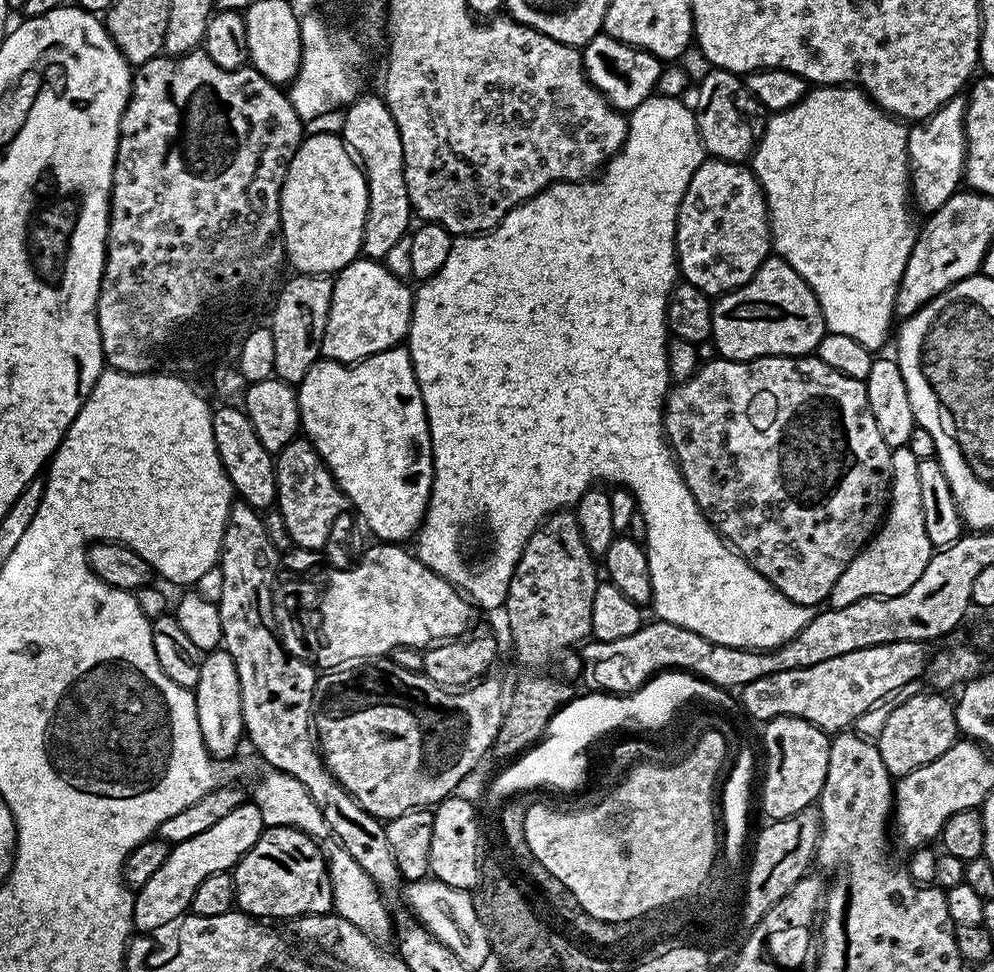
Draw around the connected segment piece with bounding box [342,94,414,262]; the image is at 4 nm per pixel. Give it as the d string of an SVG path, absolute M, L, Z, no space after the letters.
M361 94L348 105L344 116L342 139L354 153L364 170L368 187L366 226L362 230L361 253L367 259L383 262L386 254L404 236L409 235L408 223L414 220L412 203L406 190L406 174L402 158L402 138L398 138L398 126L379 95Z

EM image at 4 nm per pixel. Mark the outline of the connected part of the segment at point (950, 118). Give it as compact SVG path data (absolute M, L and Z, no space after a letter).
M963 95L950 98L934 114L908 128L908 186L910 200L924 214L939 210L961 187L966 158L964 115L967 99Z

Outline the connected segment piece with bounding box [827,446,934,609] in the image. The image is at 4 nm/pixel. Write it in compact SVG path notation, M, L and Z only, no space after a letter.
M907 446L892 449L892 491L888 511L876 535L852 559L850 566L842 570L842 578L834 582L834 590L827 599L829 607L841 609L862 598L902 594L921 577L934 549L930 538L926 538L926 520L922 518L922 490L918 483L920 462Z

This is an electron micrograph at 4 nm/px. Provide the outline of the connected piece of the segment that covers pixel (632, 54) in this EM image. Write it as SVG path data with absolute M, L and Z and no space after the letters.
M601 34L589 44L583 45L584 73L599 92L607 98L614 108L627 114L657 91L662 62L654 54L641 48L631 48L615 40L613 36Z

